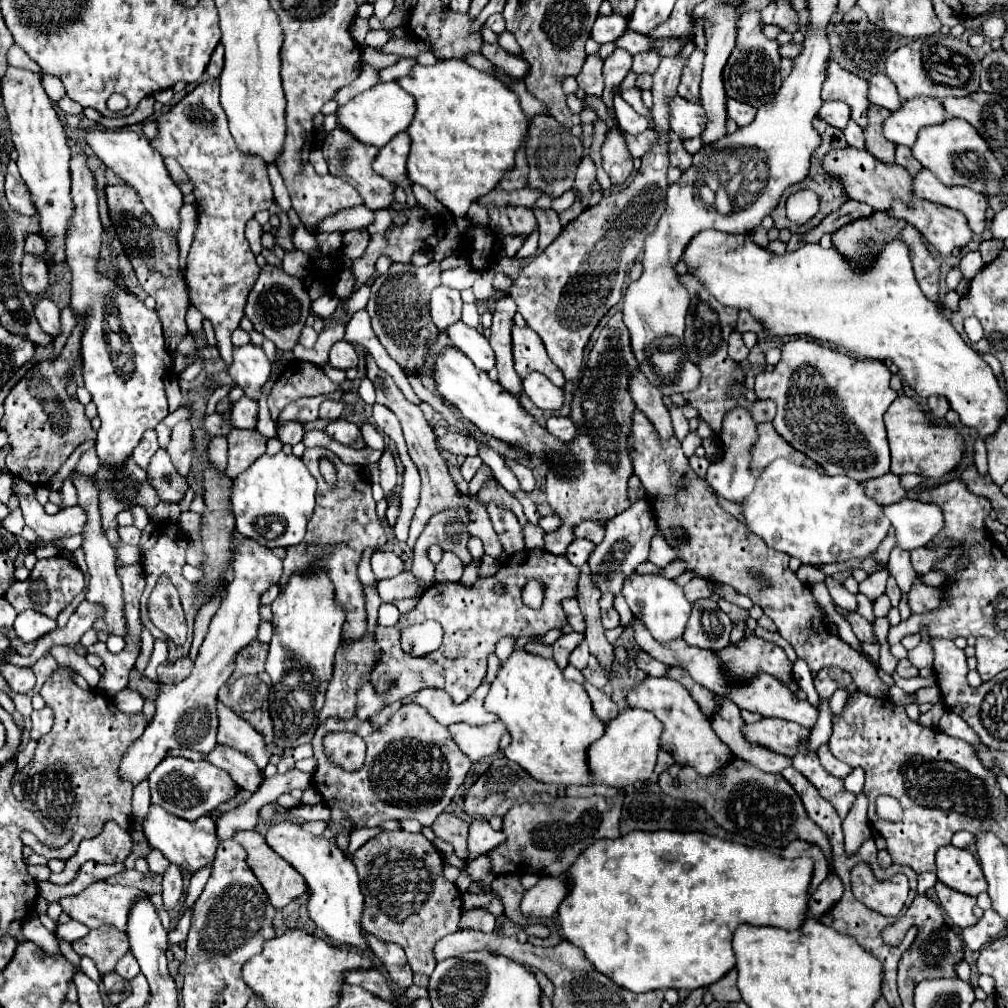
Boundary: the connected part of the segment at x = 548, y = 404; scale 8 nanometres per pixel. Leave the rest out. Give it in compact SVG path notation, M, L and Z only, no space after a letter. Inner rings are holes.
M539 372L529 374L529 378L523 380L525 394L533 400L533 404L545 412L557 412L563 408L565 392L563 388L557 388L549 378L545 378Z

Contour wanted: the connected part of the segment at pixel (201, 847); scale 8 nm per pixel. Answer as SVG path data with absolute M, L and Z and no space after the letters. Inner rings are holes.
M151 806L147 820L143 822L143 832L149 840L149 844L157 850L163 852L163 856L181 866L187 874L195 874L197 870L209 866L215 858L215 850L219 846L217 840L217 830L215 830L215 820L211 816L199 818L197 822L185 822L183 818L177 818L173 814L167 814L159 806Z

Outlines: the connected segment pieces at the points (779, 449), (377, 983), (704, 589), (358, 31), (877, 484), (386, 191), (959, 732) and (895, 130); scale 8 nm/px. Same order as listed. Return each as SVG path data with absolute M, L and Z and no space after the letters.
M771 422L759 424L759 440L757 440L757 446L753 446L753 450L751 450L751 456L753 456L751 466L755 470L767 468L775 458L789 458L797 464L811 466L811 460L807 456L803 456L801 452L797 452L791 444L787 444L777 434L777 430L773 428Z
M355 970L355 972L347 972L347 982L349 984L359 984L365 990L373 992L375 996L383 998L383 1000L395 1000L395 992L389 986L387 978L379 972L379 970Z
M693 578L687 586L685 586L685 596L689 602L695 602L699 598L709 598L715 592L715 586L705 582L703 578Z
M355 18L353 28L351 28L351 34L355 36L355 40L357 40L359 44L363 44L363 38L365 38L367 32L369 32L369 24L367 24L367 20L363 20L363 18Z
M885 474L885 478L875 478L865 484L865 490L871 498L877 498L881 506L895 504L907 496L907 490L901 486L901 478L895 474Z
M337 126L323 142L323 154L325 154L325 160L329 164L329 174L331 176L337 176L337 178L343 178L345 182L349 182L351 186L355 186L355 190L361 194L361 198L365 200L365 206L371 208L371 210L383 210L383 208L391 208L393 204L393 192L397 188L395 182L375 174L373 170L373 160L375 156L379 154L379 148L377 146L369 146L369 144L363 144L359 142L353 134L349 134L347 130L343 130L341 126Z
M945 712L945 714L943 714L943 718L941 718L941 722L939 722L939 728L941 728L945 734L949 734L949 736L957 736L957 738L969 742L969 744L971 744L971 742L977 742L977 746L983 746L983 742L979 740L979 736L965 724L965 720L963 720L961 716L953 714L953 712Z
M913 98L903 102L903 106L893 112L885 122L885 138L893 144L913 146L917 134L925 126L943 124L947 120L943 102L939 98Z

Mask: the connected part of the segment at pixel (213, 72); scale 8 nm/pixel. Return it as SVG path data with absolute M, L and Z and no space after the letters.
M219 44L217 50L215 50L213 56L211 56L211 62L209 62L209 66L207 66L207 74L209 74L211 78L219 78L221 70L223 70L223 46Z

